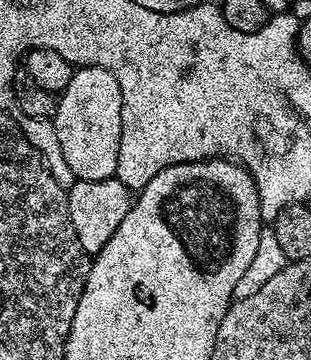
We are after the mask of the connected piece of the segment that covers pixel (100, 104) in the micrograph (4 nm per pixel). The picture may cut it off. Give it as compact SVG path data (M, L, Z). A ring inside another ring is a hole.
M82 66L72 71L70 84L58 96L56 104L56 142L60 145L60 154L68 165L73 179L82 182L101 182L116 177L118 168L118 148L124 127L124 101L122 88L118 88L118 80L114 80L114 72L97 66Z

